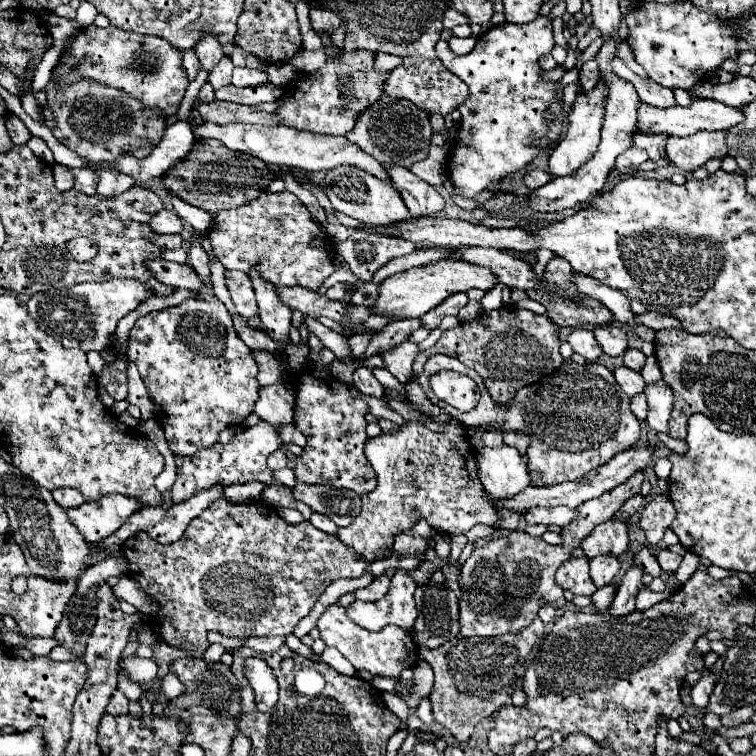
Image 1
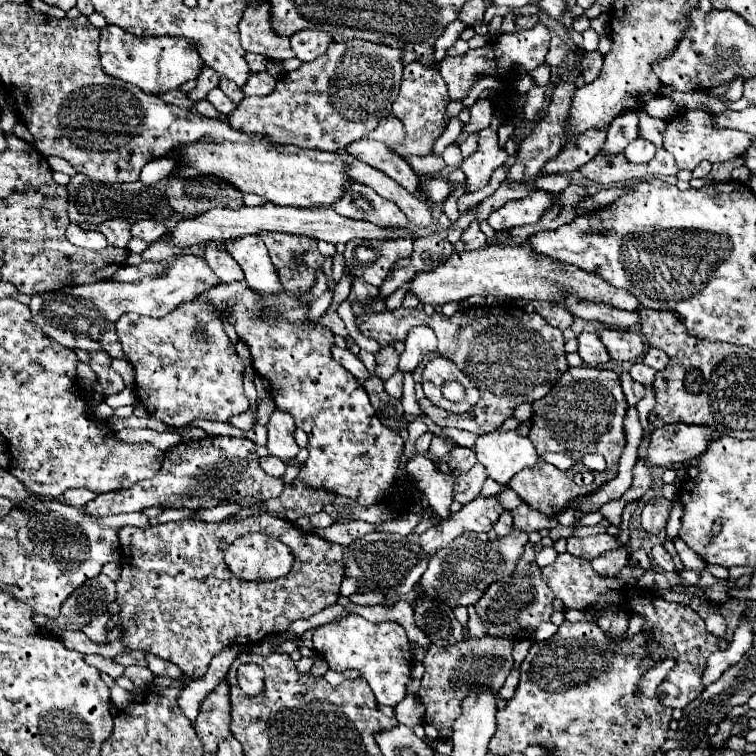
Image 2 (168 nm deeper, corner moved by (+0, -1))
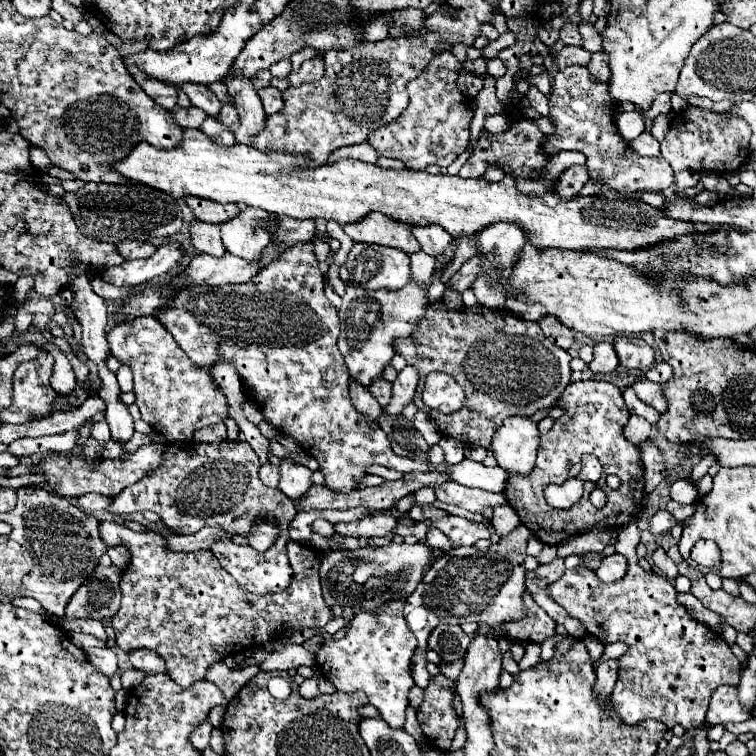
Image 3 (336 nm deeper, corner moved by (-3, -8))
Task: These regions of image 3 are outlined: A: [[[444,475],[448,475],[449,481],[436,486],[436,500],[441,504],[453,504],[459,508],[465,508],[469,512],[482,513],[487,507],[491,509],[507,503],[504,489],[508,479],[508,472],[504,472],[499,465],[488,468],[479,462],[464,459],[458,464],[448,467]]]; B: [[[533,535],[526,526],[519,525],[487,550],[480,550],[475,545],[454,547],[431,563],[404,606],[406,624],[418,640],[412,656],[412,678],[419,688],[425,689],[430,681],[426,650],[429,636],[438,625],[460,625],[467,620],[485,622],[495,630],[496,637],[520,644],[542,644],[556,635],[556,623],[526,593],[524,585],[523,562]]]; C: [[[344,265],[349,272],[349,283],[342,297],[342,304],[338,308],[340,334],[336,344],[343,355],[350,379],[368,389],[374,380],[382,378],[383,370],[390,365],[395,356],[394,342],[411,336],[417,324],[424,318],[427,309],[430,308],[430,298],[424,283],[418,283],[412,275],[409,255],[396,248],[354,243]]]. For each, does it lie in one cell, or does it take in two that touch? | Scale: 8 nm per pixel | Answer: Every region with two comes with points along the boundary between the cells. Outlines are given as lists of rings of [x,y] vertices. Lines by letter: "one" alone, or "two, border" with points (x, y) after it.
A: two, border (449, 480), (451, 479), (462, 485), (503, 493)
B: two, border (525, 592), (522, 601), (526, 615), (521, 619), (508, 621), (502, 627), (509, 639)
C: two, border (411, 274), (407, 281), (396, 289), (389, 287), (364, 289), (348, 285)

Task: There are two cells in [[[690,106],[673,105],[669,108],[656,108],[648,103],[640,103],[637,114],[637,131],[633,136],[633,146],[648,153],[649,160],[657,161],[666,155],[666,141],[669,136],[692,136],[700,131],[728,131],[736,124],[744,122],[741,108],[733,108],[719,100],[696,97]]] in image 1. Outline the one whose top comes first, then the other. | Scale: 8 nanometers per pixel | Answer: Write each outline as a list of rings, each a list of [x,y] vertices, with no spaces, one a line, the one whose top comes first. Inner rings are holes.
[[[696,97],[690,106],[673,105],[669,108],[656,108],[648,103],[640,103],[637,114],[637,131],[646,130],[647,133],[667,133],[669,136],[692,136],[700,131],[728,131],[736,124],[744,122],[741,108],[733,108],[719,100]]]
[[[646,130],[636,131],[633,136],[633,146],[648,153],[649,160],[657,161],[660,157],[666,155],[666,141],[669,134],[667,133],[647,133]]]

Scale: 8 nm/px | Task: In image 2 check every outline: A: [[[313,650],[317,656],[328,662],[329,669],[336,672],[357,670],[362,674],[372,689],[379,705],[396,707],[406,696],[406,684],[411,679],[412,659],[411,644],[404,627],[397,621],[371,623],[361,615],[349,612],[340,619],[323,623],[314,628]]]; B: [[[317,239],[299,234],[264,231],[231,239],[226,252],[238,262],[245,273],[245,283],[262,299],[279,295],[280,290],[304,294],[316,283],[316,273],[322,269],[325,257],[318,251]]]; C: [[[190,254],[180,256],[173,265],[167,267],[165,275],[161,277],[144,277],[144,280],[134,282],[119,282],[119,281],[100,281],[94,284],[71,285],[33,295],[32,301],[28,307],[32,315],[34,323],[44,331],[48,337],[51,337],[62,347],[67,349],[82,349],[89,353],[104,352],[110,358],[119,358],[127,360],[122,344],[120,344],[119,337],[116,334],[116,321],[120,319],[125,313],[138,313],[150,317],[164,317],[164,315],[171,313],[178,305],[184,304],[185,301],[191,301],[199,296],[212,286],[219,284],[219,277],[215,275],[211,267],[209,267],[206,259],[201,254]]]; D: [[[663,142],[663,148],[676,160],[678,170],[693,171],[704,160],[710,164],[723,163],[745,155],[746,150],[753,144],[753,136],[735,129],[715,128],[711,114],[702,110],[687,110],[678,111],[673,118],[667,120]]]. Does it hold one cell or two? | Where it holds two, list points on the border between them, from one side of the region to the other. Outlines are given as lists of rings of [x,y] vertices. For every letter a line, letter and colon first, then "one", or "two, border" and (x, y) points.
A: one
B: two, border (257, 234), (267, 249), (283, 289)
C: one
D: one

